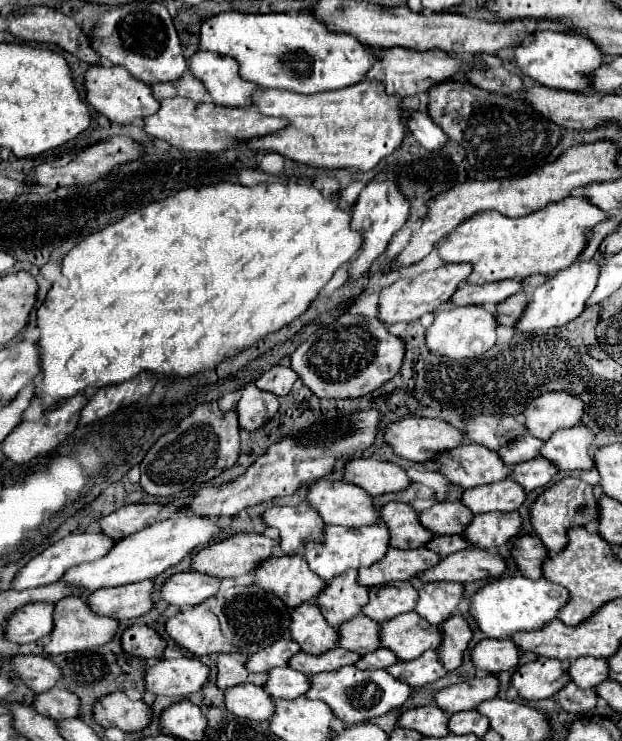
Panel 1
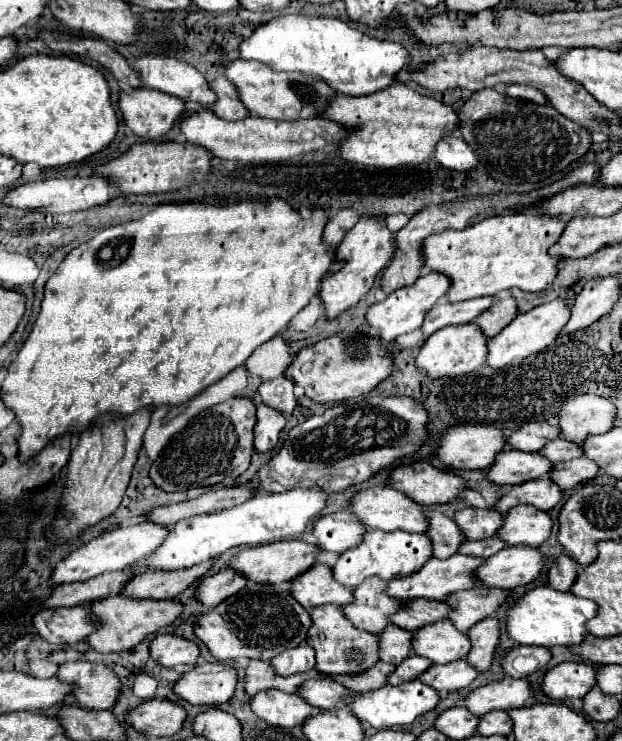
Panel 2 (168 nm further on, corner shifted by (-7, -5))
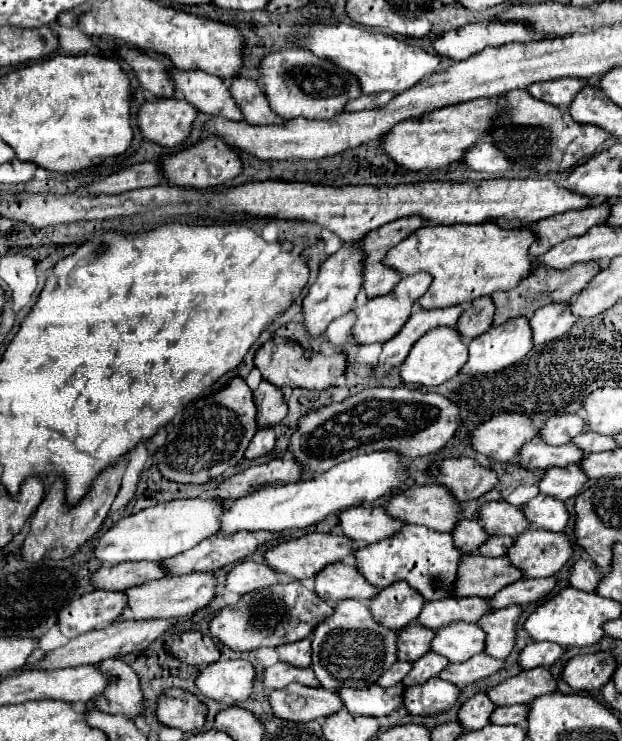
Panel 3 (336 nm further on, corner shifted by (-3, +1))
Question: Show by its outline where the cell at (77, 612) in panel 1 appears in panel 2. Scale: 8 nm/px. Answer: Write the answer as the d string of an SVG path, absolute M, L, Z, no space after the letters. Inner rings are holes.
M112 596L104 598L92 604L92 614L98 618L102 628L92 632L88 636L88 642L94 650L98 652L120 652L120 650L130 650L136 644L140 644L146 636L160 632L162 628L170 626L180 614L184 606L180 600L136 600L130 596Z

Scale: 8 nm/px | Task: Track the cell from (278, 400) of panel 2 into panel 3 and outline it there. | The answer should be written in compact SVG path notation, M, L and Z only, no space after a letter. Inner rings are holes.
M262 380L260 386L254 390L254 404L258 408L258 428L276 426L288 414L288 404L282 390L274 384L268 384L268 380Z

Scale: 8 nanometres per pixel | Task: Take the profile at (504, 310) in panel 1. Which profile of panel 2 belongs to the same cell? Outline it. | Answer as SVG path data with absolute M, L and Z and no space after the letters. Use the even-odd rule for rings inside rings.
M512 296L508 298L498 298L494 304L482 312L482 316L476 318L476 326L488 336L496 336L502 328L506 328L514 318L516 318L516 300Z

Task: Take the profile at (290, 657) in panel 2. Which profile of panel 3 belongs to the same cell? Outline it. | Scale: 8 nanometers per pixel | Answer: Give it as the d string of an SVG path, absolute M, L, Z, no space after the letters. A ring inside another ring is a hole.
M310 638L292 642L292 644L282 644L276 648L280 654L280 660L286 664L292 664L296 668L308 668L312 662L312 650L310 650Z

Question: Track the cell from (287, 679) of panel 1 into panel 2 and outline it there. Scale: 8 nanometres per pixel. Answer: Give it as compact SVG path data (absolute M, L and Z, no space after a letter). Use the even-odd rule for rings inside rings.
M324 678L324 680L308 680L298 690L298 694L312 706L318 706L324 710L334 710L334 708L342 706L344 696L350 696L352 690L344 688L342 684L338 684L330 678Z

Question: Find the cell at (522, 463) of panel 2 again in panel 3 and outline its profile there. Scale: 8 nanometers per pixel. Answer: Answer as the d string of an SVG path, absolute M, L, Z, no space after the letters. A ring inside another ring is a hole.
M530 440L518 452L518 466L524 470L546 470L554 466L570 466L578 464L584 454L576 450L576 446L562 444L562 446L548 446L544 442Z

